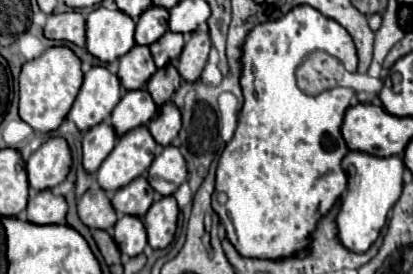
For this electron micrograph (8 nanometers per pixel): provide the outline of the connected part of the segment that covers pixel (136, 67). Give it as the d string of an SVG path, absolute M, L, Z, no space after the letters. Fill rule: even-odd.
M135 44L127 54L121 56L117 76L121 78L123 88L137 90L139 86L147 84L147 78L151 78L151 74L155 74L155 70L157 70L157 66L153 62L149 46Z

